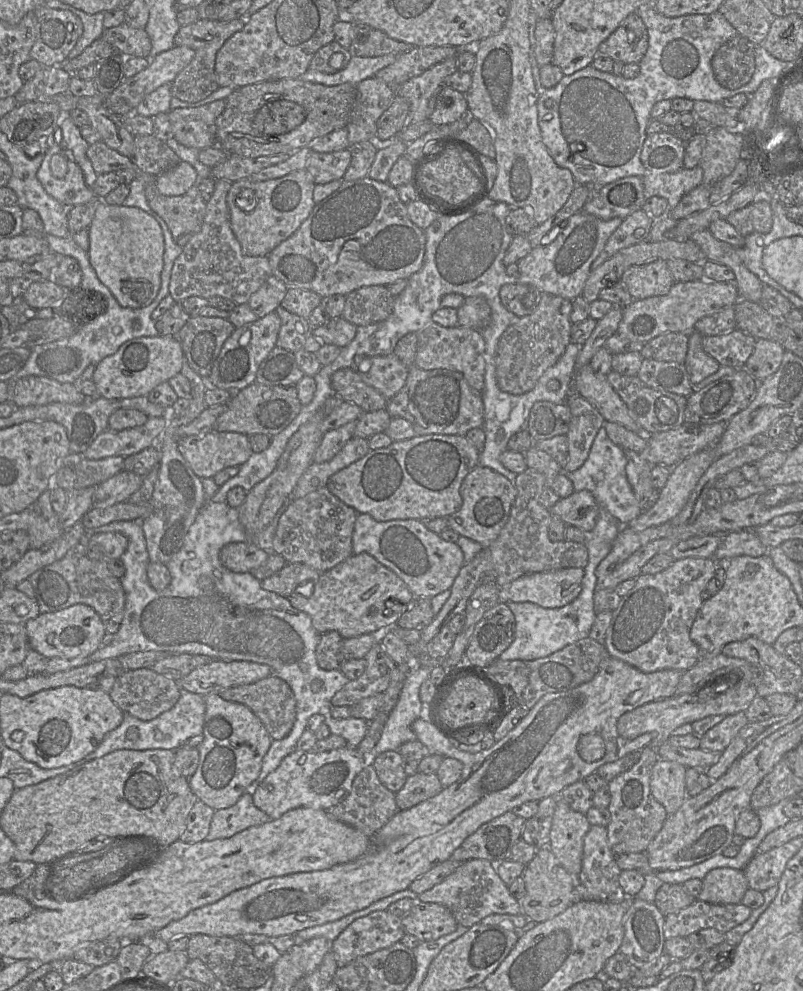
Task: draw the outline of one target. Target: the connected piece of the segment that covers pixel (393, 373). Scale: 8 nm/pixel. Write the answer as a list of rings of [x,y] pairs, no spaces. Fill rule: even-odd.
[[[394,354],[364,356],[357,360],[353,368],[366,384],[387,400],[403,388],[409,373],[409,368]]]

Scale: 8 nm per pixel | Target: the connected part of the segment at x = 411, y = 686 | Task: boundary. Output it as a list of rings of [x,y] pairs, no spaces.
[[[419,667],[410,673],[401,690],[398,702],[389,715],[374,749],[365,756],[365,766],[371,766],[375,757],[385,751],[397,751],[408,742],[417,740],[412,724],[425,715],[426,707],[421,702],[421,684],[430,678],[432,668]]]

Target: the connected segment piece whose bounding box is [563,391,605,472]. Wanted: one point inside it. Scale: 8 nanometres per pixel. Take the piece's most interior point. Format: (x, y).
(586, 421)

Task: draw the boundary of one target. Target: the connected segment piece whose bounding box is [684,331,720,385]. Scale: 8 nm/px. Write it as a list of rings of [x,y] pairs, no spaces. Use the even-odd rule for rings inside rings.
[[[697,331],[690,333],[688,338],[688,350],[684,365],[691,385],[699,384],[720,367],[719,363],[704,351],[702,338],[703,336]]]

